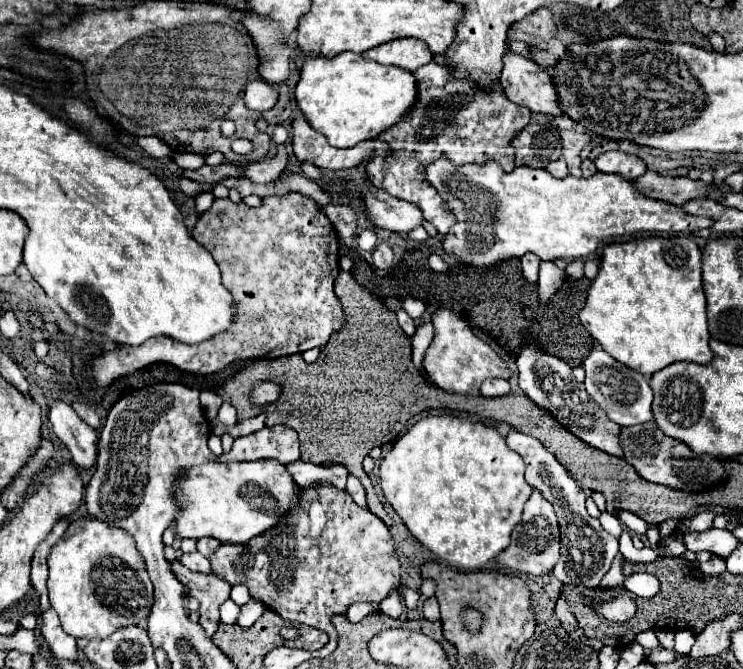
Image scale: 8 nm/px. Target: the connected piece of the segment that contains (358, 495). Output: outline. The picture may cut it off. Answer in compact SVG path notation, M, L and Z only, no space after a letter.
M349 474L349 478L347 478L347 494L361 506L361 508L367 508L367 498L365 498L365 488L363 488L363 484L361 484L361 480L359 478L355 478L353 474Z

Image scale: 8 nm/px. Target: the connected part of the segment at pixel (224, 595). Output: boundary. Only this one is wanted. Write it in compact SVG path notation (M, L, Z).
M171 562L171 568L175 578L189 586L189 594L201 602L199 626L205 630L207 636L213 636L219 626L219 606L229 598L231 586L227 582L221 582L221 578L217 578L213 572L191 572L181 562Z

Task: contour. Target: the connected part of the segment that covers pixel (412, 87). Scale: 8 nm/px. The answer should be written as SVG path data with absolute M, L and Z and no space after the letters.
M343 52L335 58L307 58L295 88L295 100L301 114L337 148L351 148L361 140L377 138L409 112L415 94L417 84L411 72L365 60L355 52Z

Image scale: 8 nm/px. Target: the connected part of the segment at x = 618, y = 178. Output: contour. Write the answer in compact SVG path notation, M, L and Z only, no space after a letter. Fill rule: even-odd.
M439 158L425 170L427 180L437 188L447 206L457 216L457 224L445 236L443 248L449 254L457 254L461 262L473 266L491 266L503 258L521 258L527 252L537 254L541 260L587 260L605 238L625 236L635 232L683 232L693 234L697 230L713 226L707 216L687 214L683 208L651 198L643 194L635 180L627 180L621 174L597 172L591 178L553 178L547 170L535 170L519 166L513 172L503 172L497 162L465 164L457 166L447 158Z

